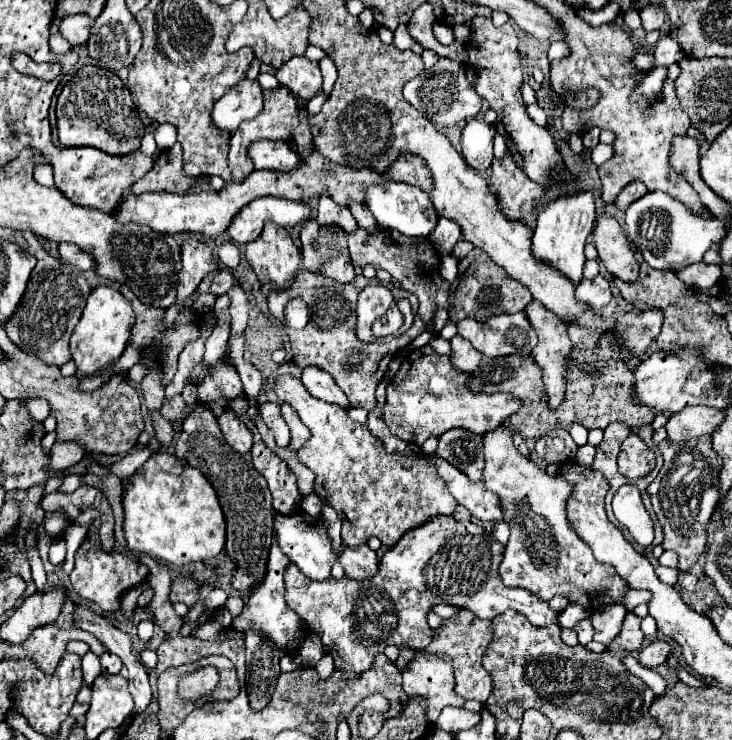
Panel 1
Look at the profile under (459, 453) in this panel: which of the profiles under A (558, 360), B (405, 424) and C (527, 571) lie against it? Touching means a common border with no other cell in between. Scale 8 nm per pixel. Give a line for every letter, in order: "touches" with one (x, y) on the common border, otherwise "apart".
A: apart
B: touches (462, 428)
C: touches (484, 458)

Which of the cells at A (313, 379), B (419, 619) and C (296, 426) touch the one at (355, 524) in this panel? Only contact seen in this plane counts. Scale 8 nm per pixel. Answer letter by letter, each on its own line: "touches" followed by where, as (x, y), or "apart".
A: touches (318, 398)
B: touches (420, 525)
C: touches (301, 422)

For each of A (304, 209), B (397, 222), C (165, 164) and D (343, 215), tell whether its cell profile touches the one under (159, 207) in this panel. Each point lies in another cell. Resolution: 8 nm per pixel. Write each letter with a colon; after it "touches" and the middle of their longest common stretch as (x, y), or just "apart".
A: touches (259, 198)
B: touches (393, 180)
C: touches (168, 192)
D: touches (331, 198)

